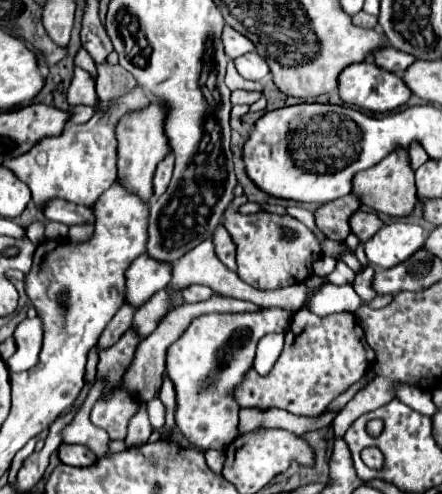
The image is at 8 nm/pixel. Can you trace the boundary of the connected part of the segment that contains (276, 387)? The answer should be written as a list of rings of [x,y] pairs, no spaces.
[[[305,305],[293,315],[291,327],[285,333],[285,347],[273,369],[263,377],[249,369],[243,381],[235,387],[233,397],[241,407],[287,409],[295,415],[321,415],[327,405],[341,395],[349,385],[359,381],[375,363],[375,351],[367,345],[357,317],[349,311],[319,317]]]

